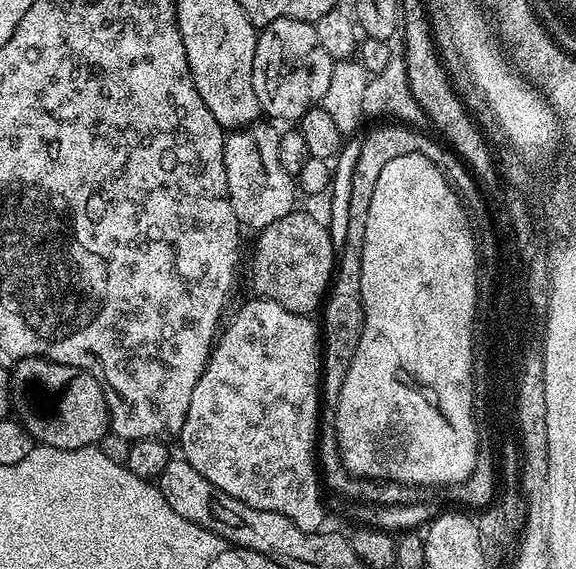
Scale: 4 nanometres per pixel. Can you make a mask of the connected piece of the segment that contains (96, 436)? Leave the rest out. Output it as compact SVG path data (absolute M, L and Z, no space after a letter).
M31 356L25 360L15 361L14 376L17 381L20 379L20 393L15 393L14 408L16 412L20 411L18 419L37 445L62 450L91 448L99 445L103 436L109 435L110 417L104 388L86 370L59 364L53 360L43 360L41 356Z

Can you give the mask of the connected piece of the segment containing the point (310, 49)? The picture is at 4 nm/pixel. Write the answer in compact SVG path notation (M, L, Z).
M276 20L268 24L256 37L254 54L254 94L258 94L260 111L265 117L276 120L299 121L300 117L323 101L326 90L330 90L330 74L333 58L323 49L315 27L307 20Z

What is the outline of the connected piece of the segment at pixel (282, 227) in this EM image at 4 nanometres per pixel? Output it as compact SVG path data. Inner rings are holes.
M293 210L286 218L278 218L270 226L259 233L260 241L256 244L256 253L252 256L252 288L257 297L273 300L286 310L297 312L303 316L312 316L325 303L326 293L334 279L334 265L338 260L337 249L332 249L332 236L328 228L320 220L307 216L301 210Z

